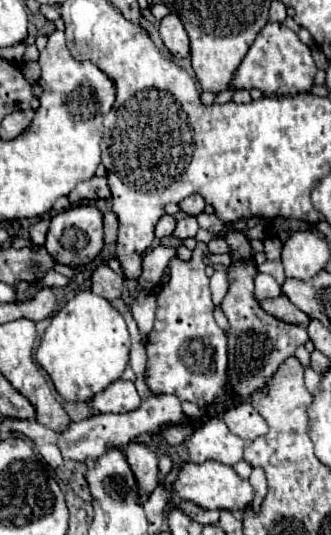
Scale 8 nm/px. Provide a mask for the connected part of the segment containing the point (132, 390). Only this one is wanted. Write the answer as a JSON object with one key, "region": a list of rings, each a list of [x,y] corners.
{"region":[[[116,380],[106,390],[102,390],[100,394],[96,394],[90,400],[90,406],[96,412],[114,412],[114,414],[120,414],[120,412],[136,410],[140,400],[142,398],[138,396],[134,382]]]}

